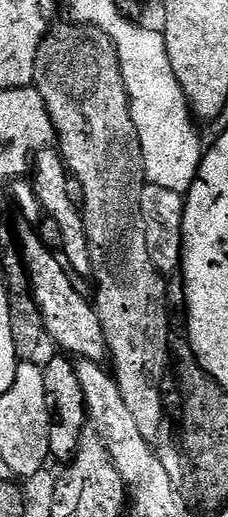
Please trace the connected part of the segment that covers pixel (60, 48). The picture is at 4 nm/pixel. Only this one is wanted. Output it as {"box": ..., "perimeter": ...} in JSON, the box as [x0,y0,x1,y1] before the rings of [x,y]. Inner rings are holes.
{"box":[33,19,188,483],"perimeter":[[[66,19],[63,25],[55,24],[38,48],[33,88],[40,91],[44,107],[48,107],[48,115],[54,124],[56,141],[67,170],[74,179],[80,181],[84,189],[80,212],[90,244],[92,278],[98,284],[98,294],[92,297],[92,304],[98,310],[100,327],[104,327],[108,361],[109,364],[114,364],[113,379],[118,384],[120,395],[124,395],[124,404],[132,414],[140,435],[144,435],[150,448],[158,454],[164,471],[168,471],[175,483],[182,483],[188,477],[187,458],[176,441],[174,446],[169,431],[162,429],[168,416],[166,403],[162,399],[162,376],[170,361],[172,318],[166,302],[167,278],[152,263],[152,255],[148,255],[148,239],[144,239],[140,195],[148,182],[142,162],[140,135],[132,119],[130,96],[124,87],[124,75],[112,39],[94,25],[80,25],[70,19]]]}

